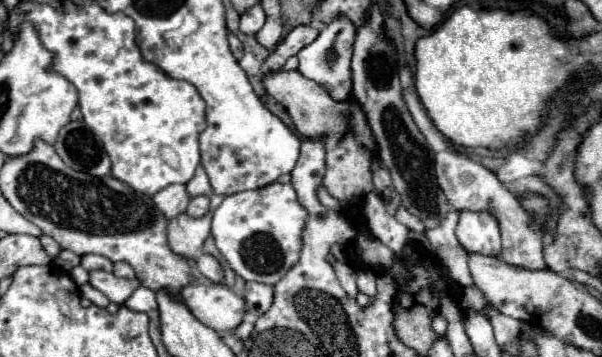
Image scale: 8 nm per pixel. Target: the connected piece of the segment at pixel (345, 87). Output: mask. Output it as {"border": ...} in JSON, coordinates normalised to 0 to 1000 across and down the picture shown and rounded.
{"border":[[[558,45],[535,90],[532,101],[508,134],[495,146],[495,202],[508,218],[522,224],[525,235],[538,241],[545,263],[555,280],[578,280],[585,269],[585,202],[581,202],[581,162],[585,162],[585,129],[591,112],[591,73],[571,45]]]}

